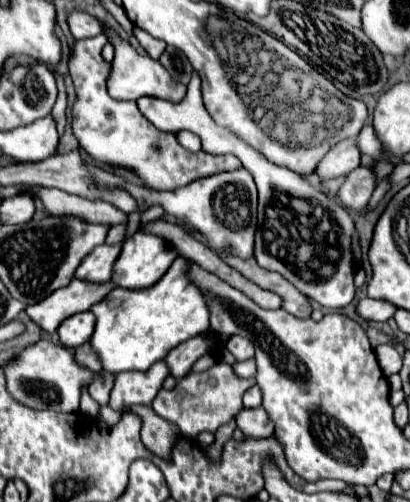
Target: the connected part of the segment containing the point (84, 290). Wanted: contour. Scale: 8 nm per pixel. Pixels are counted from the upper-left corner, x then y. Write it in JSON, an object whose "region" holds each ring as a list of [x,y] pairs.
{"region":[[[74,279],[64,289],[56,289],[56,293],[50,293],[44,301],[26,307],[26,313],[40,329],[44,329],[46,333],[56,333],[66,317],[88,311],[112,287],[114,285],[110,285],[110,281],[104,285],[96,285]]]}

